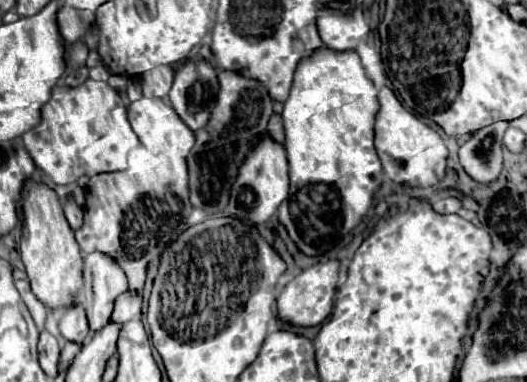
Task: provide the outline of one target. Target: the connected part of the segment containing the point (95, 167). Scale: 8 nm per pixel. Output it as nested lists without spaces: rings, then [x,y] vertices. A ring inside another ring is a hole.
[[[92,78],[78,88],[56,86],[52,98],[42,108],[42,122],[28,130],[22,140],[34,164],[56,184],[72,184],[80,176],[126,170],[128,152],[138,146],[138,138],[128,124],[126,106],[118,92],[106,82]]]

